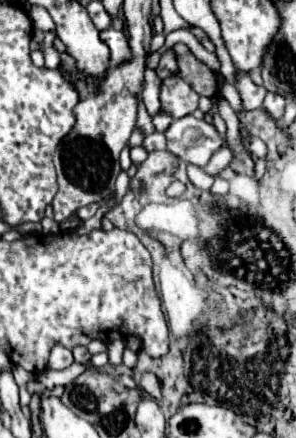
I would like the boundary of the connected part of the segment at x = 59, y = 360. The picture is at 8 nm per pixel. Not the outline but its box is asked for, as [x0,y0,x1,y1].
[48,344,74,370]

